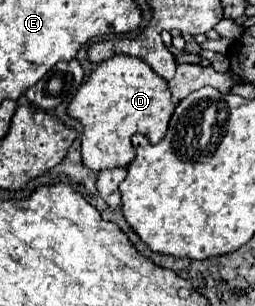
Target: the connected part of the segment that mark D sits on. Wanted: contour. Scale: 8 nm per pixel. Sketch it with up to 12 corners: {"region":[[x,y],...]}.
{"region":[[101,61],[69,103],[93,171],[153,145],[175,101],[147,61]]}

